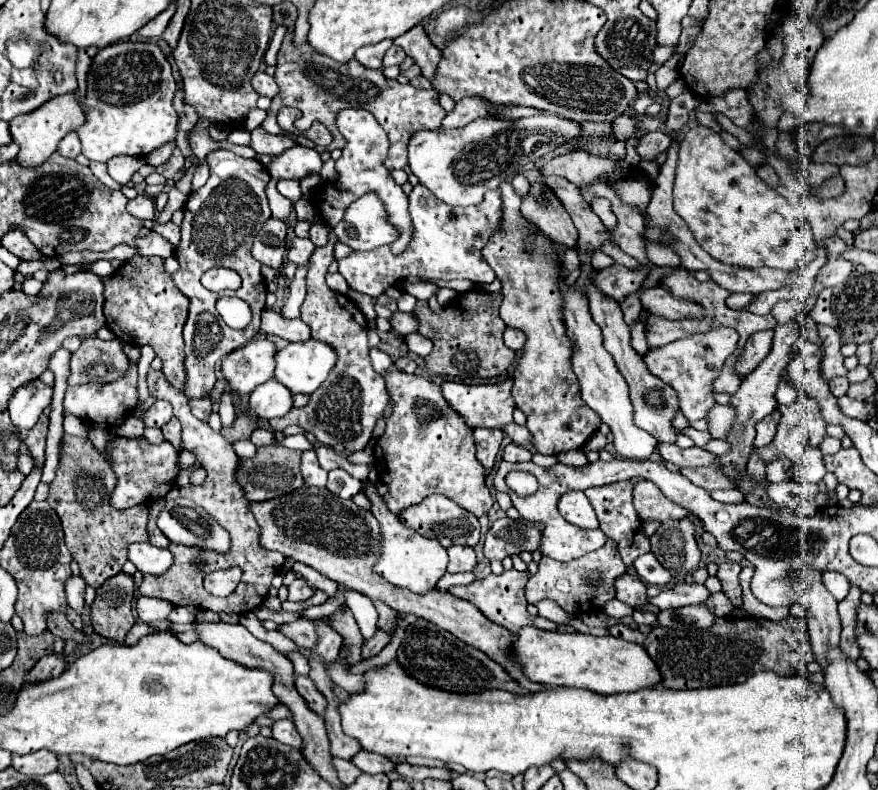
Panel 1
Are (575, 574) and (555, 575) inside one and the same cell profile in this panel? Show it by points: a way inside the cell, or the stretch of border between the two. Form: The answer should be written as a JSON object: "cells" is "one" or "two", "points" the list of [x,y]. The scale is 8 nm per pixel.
{"cells":"one","points":[[565,575]]}

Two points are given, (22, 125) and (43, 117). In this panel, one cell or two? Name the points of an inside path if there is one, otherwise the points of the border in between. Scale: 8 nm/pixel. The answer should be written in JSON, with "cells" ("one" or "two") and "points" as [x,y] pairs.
{"cells":"one","points":[[32,119]]}

